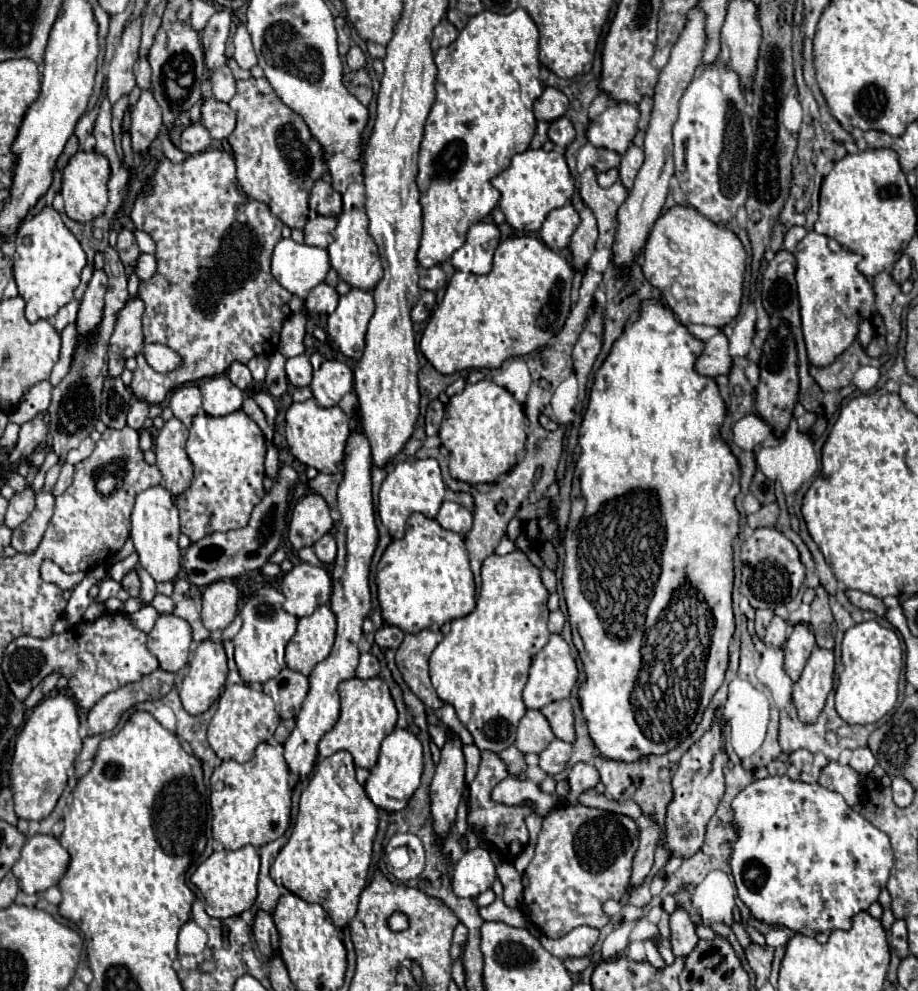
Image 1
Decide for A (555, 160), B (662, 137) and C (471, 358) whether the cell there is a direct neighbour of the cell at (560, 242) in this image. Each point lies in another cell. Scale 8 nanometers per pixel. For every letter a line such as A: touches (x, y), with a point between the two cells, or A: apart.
A: touches (548, 213)
B: apart
C: touches (547, 245)

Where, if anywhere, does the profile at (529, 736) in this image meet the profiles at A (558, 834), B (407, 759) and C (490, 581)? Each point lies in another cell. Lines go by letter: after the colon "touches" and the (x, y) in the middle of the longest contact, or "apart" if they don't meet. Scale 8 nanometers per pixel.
A: apart
B: apart
C: touches (517, 726)

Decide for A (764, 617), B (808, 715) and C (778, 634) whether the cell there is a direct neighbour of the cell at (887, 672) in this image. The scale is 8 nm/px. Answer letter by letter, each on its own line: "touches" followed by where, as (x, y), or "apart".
A: apart
B: touches (835, 679)
C: apart

